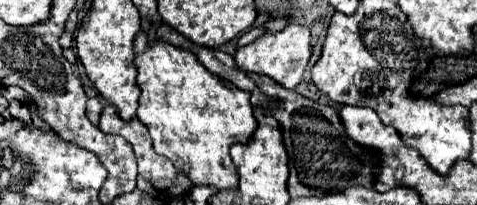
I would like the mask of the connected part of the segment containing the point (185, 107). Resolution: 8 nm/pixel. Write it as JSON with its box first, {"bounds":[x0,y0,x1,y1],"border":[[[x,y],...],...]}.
{"bounds":[134,39,256,189],"border":[[[156,39],[154,43],[148,45],[144,53],[136,55],[134,65],[138,69],[136,83],[140,87],[140,107],[136,117],[140,123],[148,127],[154,151],[170,159],[178,171],[182,171],[186,177],[192,179],[194,185],[212,185],[218,189],[236,187],[236,167],[230,159],[230,145],[248,141],[256,129],[256,119],[250,105],[250,93],[210,73],[192,51],[174,47],[172,43],[162,39]]]}

